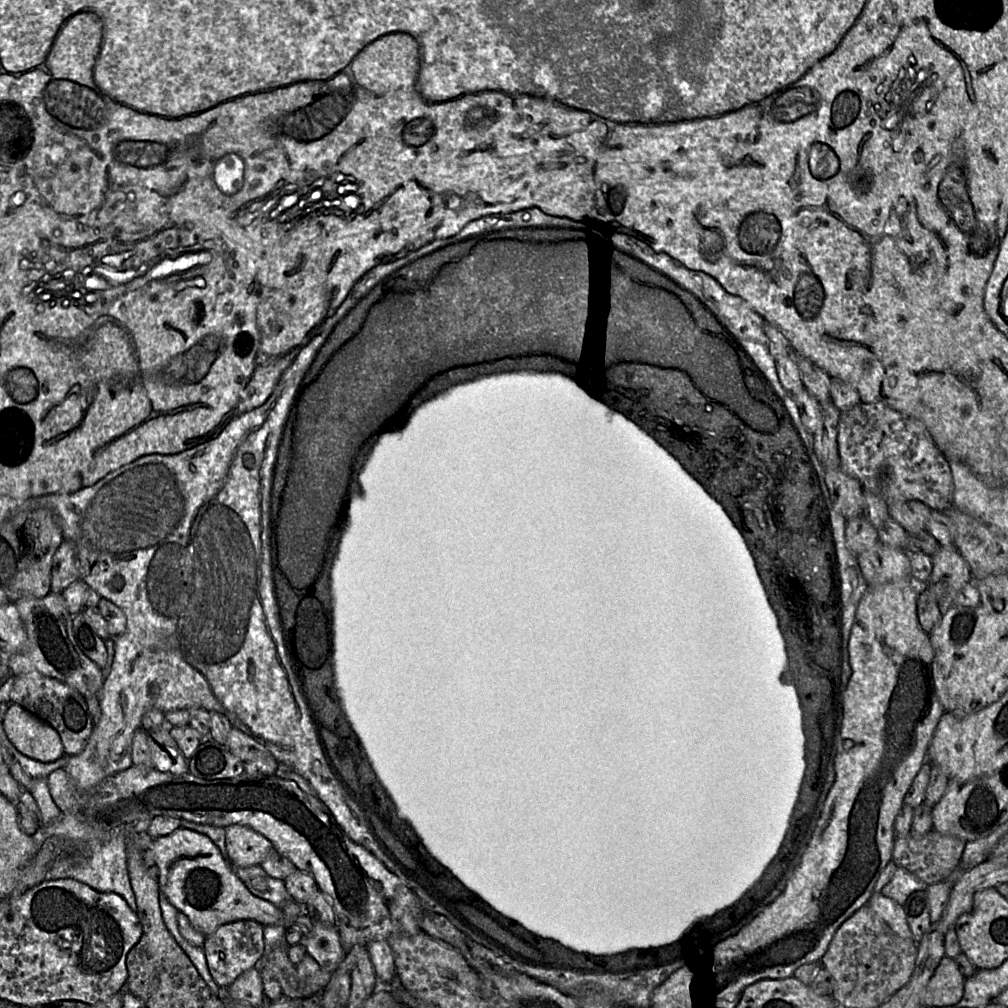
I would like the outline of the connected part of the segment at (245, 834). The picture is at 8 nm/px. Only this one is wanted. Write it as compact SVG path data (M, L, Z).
M235 824L226 827L225 832L227 852L235 866L258 866L274 849L266 837L250 827Z

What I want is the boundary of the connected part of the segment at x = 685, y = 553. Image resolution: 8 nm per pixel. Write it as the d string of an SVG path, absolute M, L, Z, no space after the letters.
M559 374L489 376L439 394L416 408L402 425L389 426L380 434L359 480L361 492L350 497L349 523L332 570L337 687L349 720L375 771L392 795L400 815L411 822L428 850L499 912L541 936L594 954L668 944L687 931L698 918L711 915L737 900L761 876L782 841L804 771L804 735L796 690L779 682L786 655L776 617L767 603L744 540L723 508L634 423Z

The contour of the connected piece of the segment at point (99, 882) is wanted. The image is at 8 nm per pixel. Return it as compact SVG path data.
M62 813L50 824L43 824L31 836L39 850L36 865L46 866L45 880L71 878L87 884L99 892L116 893L137 912L137 901L130 883L127 866L126 828L105 828L81 821L73 815Z

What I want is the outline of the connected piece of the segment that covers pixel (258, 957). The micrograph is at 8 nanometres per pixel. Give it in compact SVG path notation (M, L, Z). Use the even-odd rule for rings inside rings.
M237 920L223 924L206 936L203 948L214 981L225 990L243 972L257 967L262 961L264 926L254 920Z

